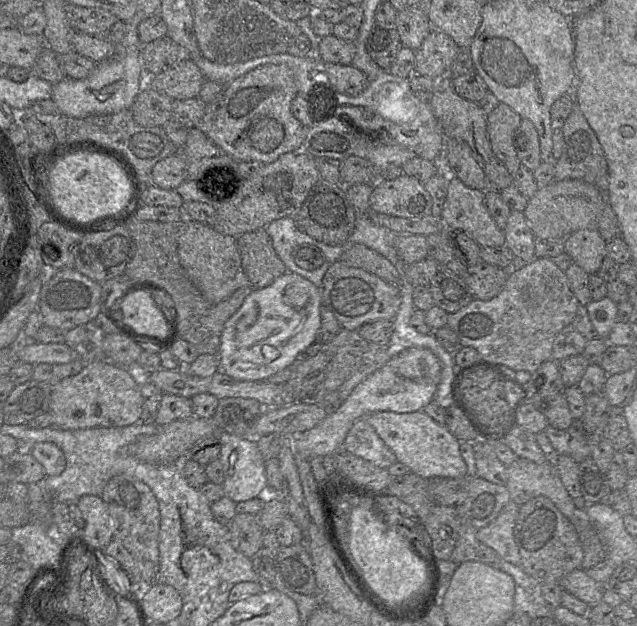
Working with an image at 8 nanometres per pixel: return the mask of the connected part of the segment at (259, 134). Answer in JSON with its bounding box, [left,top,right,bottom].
[207,64,306,164]

